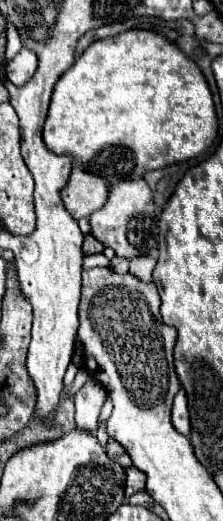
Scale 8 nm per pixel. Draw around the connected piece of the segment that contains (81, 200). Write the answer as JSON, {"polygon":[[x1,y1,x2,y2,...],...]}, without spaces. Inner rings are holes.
{"polygon":[[78,166,72,170,72,176,62,190,62,202,66,210,80,220,104,206,104,202,108,200,108,190,108,180,90,174]]}

